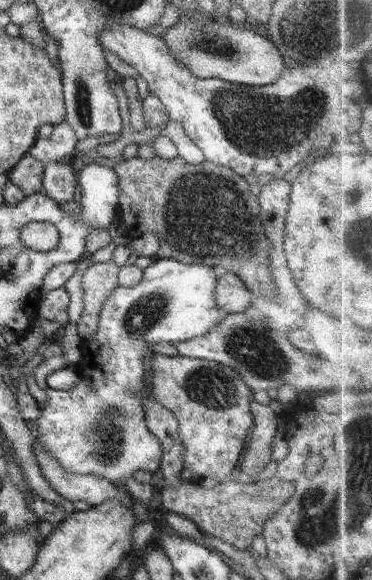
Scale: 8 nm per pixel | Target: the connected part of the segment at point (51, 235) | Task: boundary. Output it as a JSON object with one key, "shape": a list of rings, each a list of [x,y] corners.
{"shape":[[[33,222],[21,231],[18,245],[26,251],[49,253],[58,246],[59,231],[53,224]]]}

